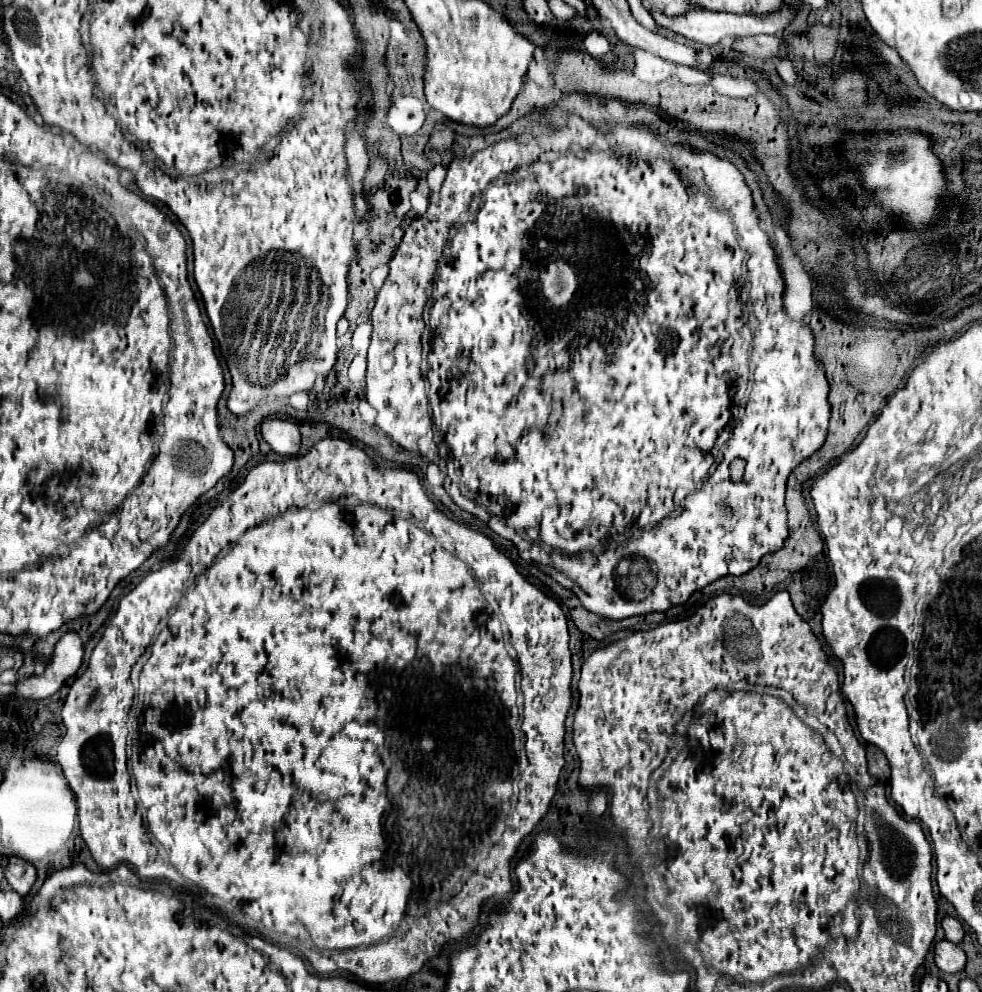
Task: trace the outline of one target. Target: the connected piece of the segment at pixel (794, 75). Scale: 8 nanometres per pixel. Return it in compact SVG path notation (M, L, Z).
M782 60L782 62L778 64L778 74L780 74L780 78L784 80L786 86L794 86L794 84L798 82L798 72L796 72L792 60L786 60L786 62Z

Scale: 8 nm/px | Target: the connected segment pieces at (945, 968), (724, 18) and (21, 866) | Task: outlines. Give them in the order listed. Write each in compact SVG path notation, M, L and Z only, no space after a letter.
M942 940L934 948L934 962L946 974L958 974L966 968L966 954L960 946Z
M646 4L646 8L650 10L652 18L658 24L662 24L666 28L672 28L674 32L678 32L682 36L688 36L688 38L692 38L696 42L708 44L708 46L720 42L726 36L738 38L738 36L754 36L754 34L772 34L772 32L776 32L780 28L786 28L788 26L788 20L790 20L790 6L788 4L784 4L780 12L770 14L770 16L750 16L750 14L738 16L738 14L728 14L728 12L708 12L708 10L704 10L704 12L690 12L688 16L682 16L682 18L668 18L662 12L652 10L648 4Z
M12 856L6 866L6 880L20 896L28 896L36 882L36 868L26 860Z

